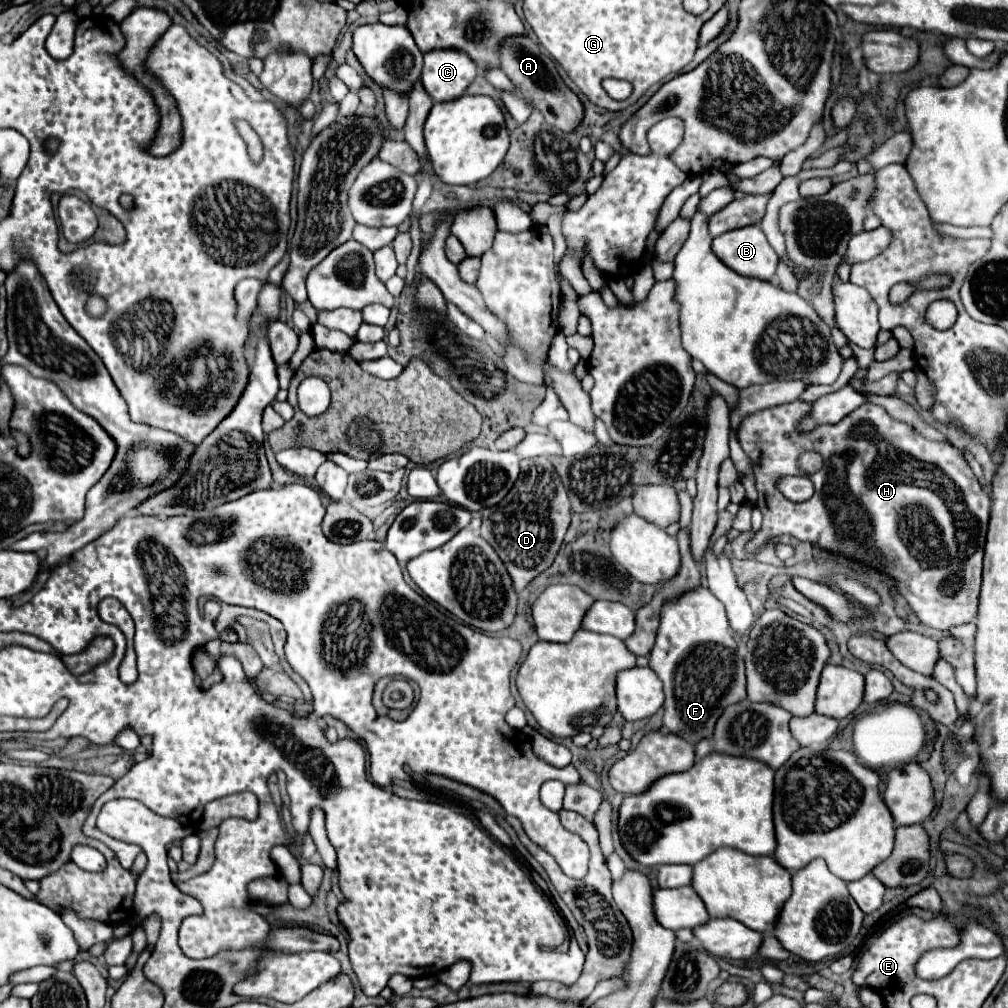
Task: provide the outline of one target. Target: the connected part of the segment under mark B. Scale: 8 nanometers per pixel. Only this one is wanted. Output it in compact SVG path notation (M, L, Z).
M744 226L712 240L714 254L734 272L760 280L772 280L778 254L768 244L760 226Z

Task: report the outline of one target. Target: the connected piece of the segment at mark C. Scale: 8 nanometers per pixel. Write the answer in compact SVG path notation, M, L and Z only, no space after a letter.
M436 50L424 54L422 86L434 102L460 98L476 74L478 70L474 62L458 50Z

